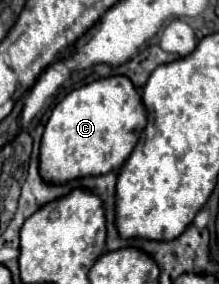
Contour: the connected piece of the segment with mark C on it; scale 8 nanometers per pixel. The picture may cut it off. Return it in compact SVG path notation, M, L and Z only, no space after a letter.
M126 75L96 79L82 85L54 107L46 123L40 149L40 175L52 183L66 183L78 177L116 171L132 153L146 123L148 111L140 91Z

